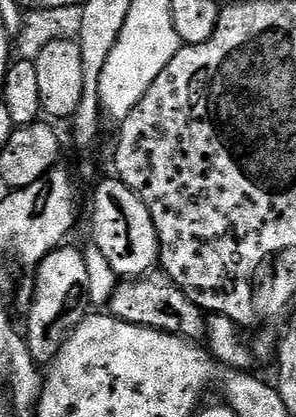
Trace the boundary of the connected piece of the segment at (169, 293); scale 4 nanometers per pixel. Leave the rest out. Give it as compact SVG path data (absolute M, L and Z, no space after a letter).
M159 269L137 279L122 280L111 294L109 313L121 321L129 321L129 325L157 329L190 341L202 340L207 334L205 312L193 305L181 288Z

